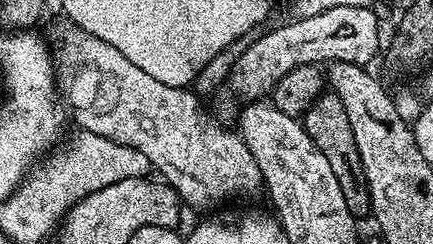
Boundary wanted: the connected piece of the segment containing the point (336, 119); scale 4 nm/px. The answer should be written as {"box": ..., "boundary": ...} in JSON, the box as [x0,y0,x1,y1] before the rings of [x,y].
{"box":[302,90,372,218],"boundary":[[[331,90],[321,92],[304,111],[302,123],[314,146],[322,150],[334,178],[338,178],[338,186],[342,189],[342,198],[346,198],[350,214],[357,218],[367,217],[372,207],[368,183],[362,170],[362,158],[358,158],[358,146],[354,143],[354,130],[350,130],[350,118],[346,118],[346,106],[342,106],[342,98],[338,98]]]}

